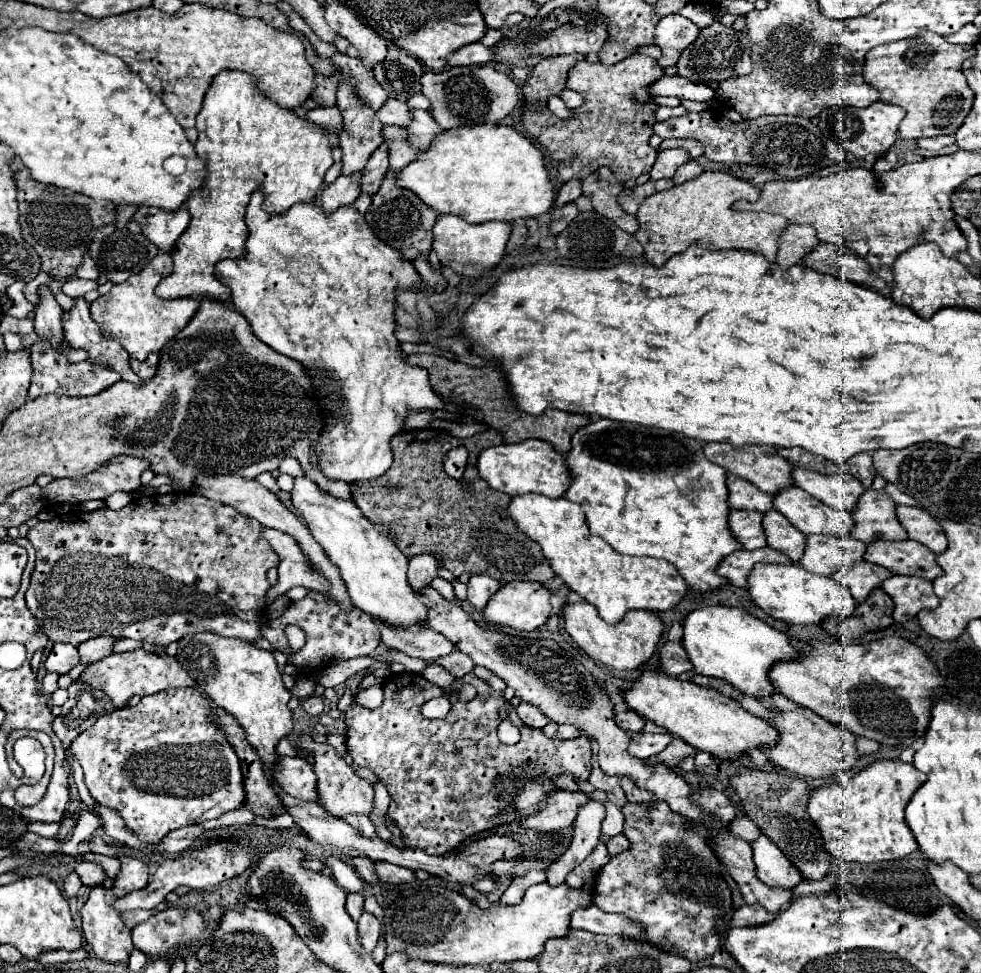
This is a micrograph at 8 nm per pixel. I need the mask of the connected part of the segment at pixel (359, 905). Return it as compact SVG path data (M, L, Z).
M347 893L347 913L357 921L363 913L365 897L361 893Z

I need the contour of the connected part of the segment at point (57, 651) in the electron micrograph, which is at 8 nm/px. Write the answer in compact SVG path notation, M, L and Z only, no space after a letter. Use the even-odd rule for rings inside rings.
M55 643L51 653L45 659L45 669L49 673L57 673L57 675L69 673L75 665L79 665L77 649L71 645L63 645L63 643Z

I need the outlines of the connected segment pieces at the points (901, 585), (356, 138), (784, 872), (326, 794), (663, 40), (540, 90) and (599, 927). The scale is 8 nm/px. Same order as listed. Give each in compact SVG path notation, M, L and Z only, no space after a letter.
M893 575L887 581L883 581L881 587L895 603L893 619L897 623L917 617L917 613L923 609L939 607L939 597L933 593L933 583L923 581L921 577Z
M351 81L339 85L337 107L341 109L341 115L343 115L343 131L339 133L339 147L343 151L343 159L341 159L343 161L343 175L353 175L353 173L363 171L371 153L383 143L383 135L381 135L383 125L375 117L375 111L367 109L367 105L363 105L359 101L359 97L355 95L355 91L351 87Z
M765 835L753 843L753 861L757 867L757 877L769 887L793 889L803 881L799 869Z
M301 737L299 745L315 755L313 771L317 775L317 789L319 789L319 805L325 807L335 817L345 817L347 813L363 813L369 815L373 809L373 787L355 775L355 771L335 755L331 745L319 745L311 737Z
M679 13L659 19L655 27L655 45L661 47L663 57L657 59L657 63L661 67L675 65L681 51L687 49L695 41L695 37L699 37L699 33L693 33L693 23Z
M557 55L549 59L541 59L533 71L529 73L523 95L529 103L533 101L547 101L551 95L559 95L565 89L567 71L577 65L583 59L583 55Z
M595 905L575 911L571 917L571 927L603 935L625 935L631 939L641 939L645 935L643 925L639 921L617 913L605 913Z

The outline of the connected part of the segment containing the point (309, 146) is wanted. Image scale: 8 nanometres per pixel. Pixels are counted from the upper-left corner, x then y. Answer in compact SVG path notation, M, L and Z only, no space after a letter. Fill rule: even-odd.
M223 71L215 81L211 83L203 107L197 115L198 139L195 143L197 155L207 165L207 179L201 189L189 197L185 203L191 223L187 231L179 237L175 251L171 253L175 269L169 277L165 277L157 289L155 295L161 299L203 299L209 297L213 301L229 301L231 293L227 287L223 287L215 279L215 265L223 259L243 259L245 257L245 241L247 241L247 225L245 225L245 209L249 205L253 191L263 191L263 209L273 215L285 213L289 207L297 203L309 203L315 201L319 187L323 185L323 177L327 169L333 165L331 155L331 143L323 135L317 125L311 125L311 121L297 117L293 111L283 109L269 101L267 97L257 93L257 87L253 85L255 79L251 79L249 73L243 71Z

